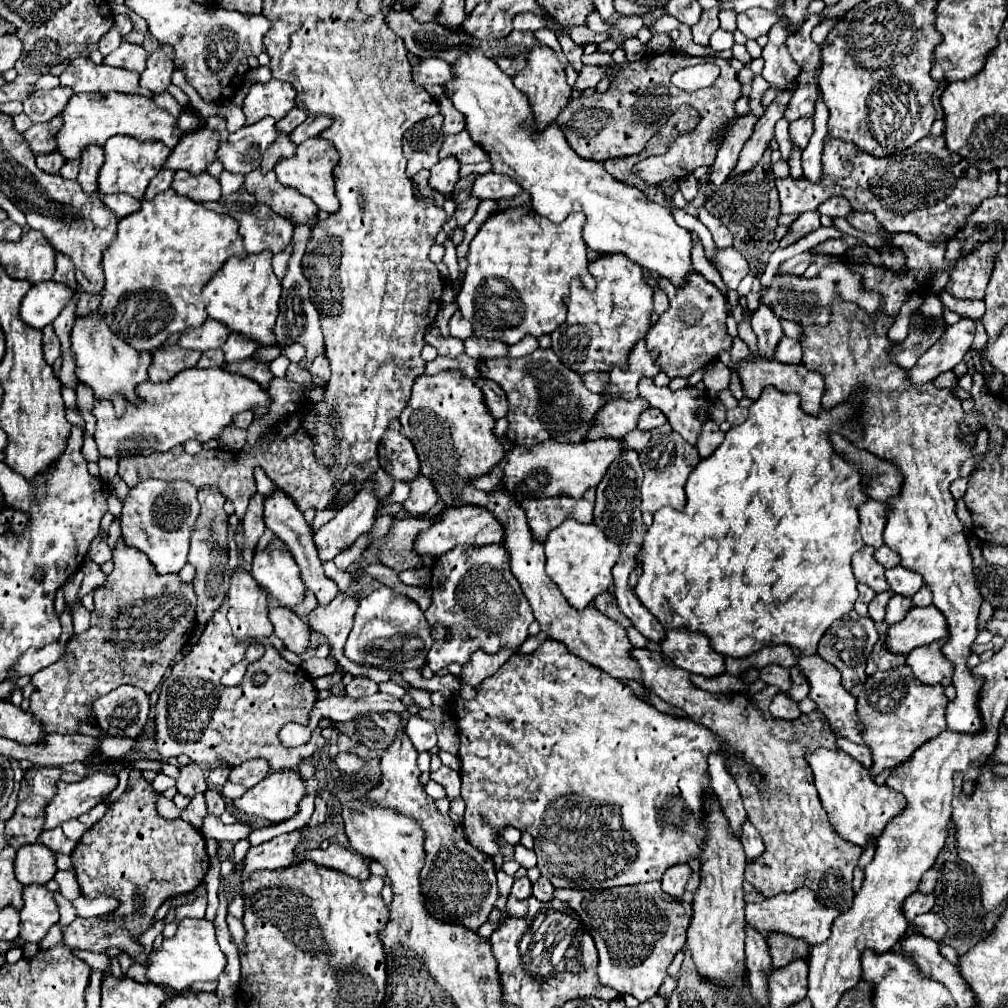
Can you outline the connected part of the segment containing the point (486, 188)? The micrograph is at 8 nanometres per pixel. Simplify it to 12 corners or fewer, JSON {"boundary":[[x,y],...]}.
{"boundary":[[494,171],[476,177],[478,199],[512,199],[522,191]]}

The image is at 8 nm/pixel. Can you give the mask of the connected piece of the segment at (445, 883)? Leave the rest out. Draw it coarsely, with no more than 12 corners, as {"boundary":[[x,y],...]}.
{"boundary":[[400,731],[360,799],[426,835],[428,913],[476,931],[500,897],[494,863],[438,813]]}

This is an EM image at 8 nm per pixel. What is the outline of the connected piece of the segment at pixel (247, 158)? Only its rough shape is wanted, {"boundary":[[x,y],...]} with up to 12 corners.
{"boundary":[[270,117],[220,145],[226,171],[246,175],[280,135]]}

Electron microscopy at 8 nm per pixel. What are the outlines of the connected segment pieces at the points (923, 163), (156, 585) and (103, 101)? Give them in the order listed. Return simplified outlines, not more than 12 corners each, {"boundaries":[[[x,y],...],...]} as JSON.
{"boundaries":[[[942,135],[882,159],[826,137],[820,183],[776,179],[782,213],[832,195],[886,231],[956,235],[998,171]],[[120,539],[88,631],[32,675],[34,713],[78,733],[96,697],[152,693],[196,595]],[[72,95],[56,147],[80,159],[114,135],[180,141],[176,119],[140,95]]]}

